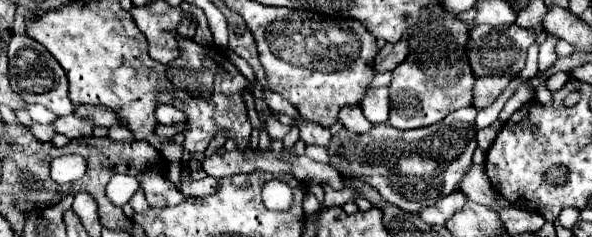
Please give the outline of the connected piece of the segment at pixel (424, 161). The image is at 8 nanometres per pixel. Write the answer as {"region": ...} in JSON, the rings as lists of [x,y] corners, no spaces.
{"region":[[[473,106],[465,108],[465,114],[449,114],[449,116],[445,116],[431,130],[421,132],[427,146],[419,146],[419,130],[397,130],[397,128],[393,128],[389,124],[377,124],[365,134],[349,134],[343,128],[327,144],[327,152],[331,156],[331,166],[335,170],[339,170],[349,180],[361,180],[361,182],[373,186],[387,202],[397,204],[399,208],[417,214],[421,208],[433,206],[439,198],[455,192],[457,184],[461,182],[461,178],[469,170],[471,156],[473,156],[473,152],[477,148],[475,116],[477,116],[477,110]]]}

